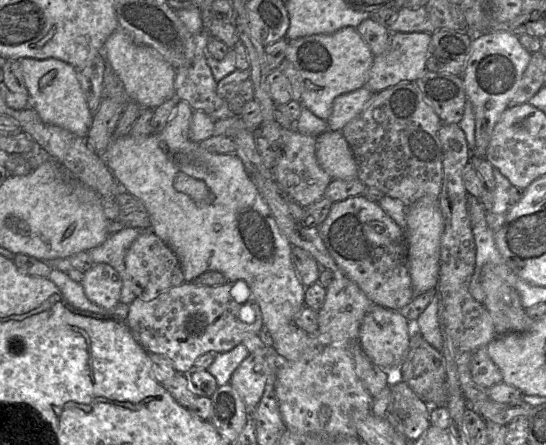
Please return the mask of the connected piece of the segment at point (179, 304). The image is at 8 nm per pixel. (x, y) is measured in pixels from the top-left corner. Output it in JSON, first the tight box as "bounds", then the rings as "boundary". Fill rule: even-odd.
{"bounds":[126,282,264,374],"boundary":[[[185,282],[151,301],[136,298],[128,307],[126,323],[137,342],[148,352],[167,357],[178,373],[190,374],[194,362],[208,352],[223,353],[241,344],[249,335],[264,335],[258,303],[251,304],[255,320],[245,323],[239,317],[243,303],[232,297],[234,283],[200,286]]]}

